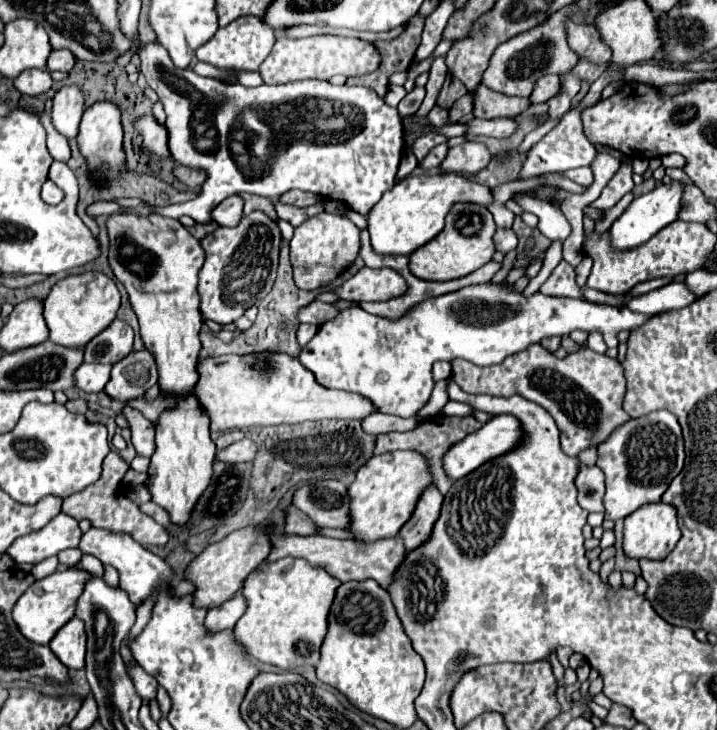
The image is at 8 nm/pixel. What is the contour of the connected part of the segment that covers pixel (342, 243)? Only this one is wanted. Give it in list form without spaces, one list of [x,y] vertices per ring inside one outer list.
[[[328,212],[308,218],[304,224],[300,224],[294,230],[294,236],[290,240],[290,262],[292,262],[296,286],[300,290],[318,290],[320,286],[328,286],[356,262],[358,252],[360,252],[360,230],[356,228],[354,222],[350,222],[348,218],[336,216],[336,214],[328,214]]]

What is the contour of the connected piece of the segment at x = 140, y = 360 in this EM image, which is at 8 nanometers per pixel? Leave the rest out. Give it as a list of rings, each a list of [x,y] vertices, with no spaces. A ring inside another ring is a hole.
[[[148,350],[130,352],[118,364],[112,366],[112,378],[104,392],[120,402],[128,402],[146,394],[150,386],[158,382],[158,370],[154,356]]]

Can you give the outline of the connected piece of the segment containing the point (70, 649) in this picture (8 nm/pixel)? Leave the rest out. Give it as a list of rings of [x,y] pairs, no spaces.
[[[72,618],[66,622],[50,640],[52,652],[60,658],[60,662],[68,668],[84,668],[84,654],[86,654],[86,632],[84,622],[80,618]]]

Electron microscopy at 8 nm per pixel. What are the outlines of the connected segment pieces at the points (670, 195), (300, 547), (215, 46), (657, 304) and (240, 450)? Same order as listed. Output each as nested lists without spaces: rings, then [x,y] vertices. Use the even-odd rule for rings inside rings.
[[[670,182],[670,184],[662,184],[658,188],[654,188],[652,192],[638,196],[632,200],[632,204],[624,210],[624,214],[612,224],[610,228],[610,238],[614,248],[626,250],[632,246],[638,246],[646,240],[650,240],[658,230],[662,230],[664,226],[672,224],[678,218],[678,212],[682,208],[682,194],[684,194],[684,184],[682,182]]]
[[[286,536],[280,540],[272,540],[272,552],[268,556],[266,562],[274,562],[280,560],[284,556],[292,556],[292,558],[304,558],[308,560],[312,566],[320,566],[326,568],[328,574],[336,576],[342,582],[350,582],[350,580],[376,580],[382,588],[388,590],[388,586],[394,580],[396,570],[400,568],[400,564],[406,558],[406,548],[402,544],[400,536],[392,536],[392,538],[382,538],[376,542],[358,542],[358,540],[336,540],[336,538],[326,538],[326,536]]]
[[[240,16],[238,20],[232,20],[228,26],[218,28],[218,32],[196,50],[196,56],[200,62],[214,64],[218,68],[230,68],[230,70],[258,70],[262,60],[270,54],[270,48],[274,46],[276,36],[258,20],[256,16]]]
[[[672,282],[654,292],[632,298],[626,306],[630,310],[642,312],[642,314],[660,314],[666,310],[676,310],[676,308],[688,306],[694,300],[696,300],[696,294],[684,282]]]
[[[250,438],[234,442],[232,446],[218,452],[218,460],[226,460],[226,462],[248,462],[254,460],[254,456],[256,456],[256,444]]]

